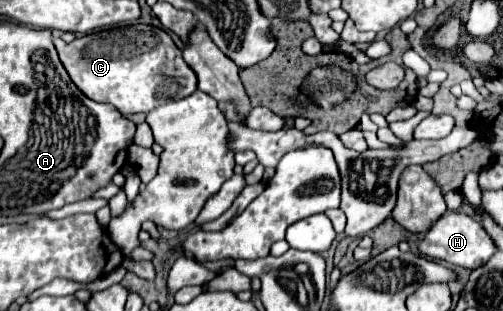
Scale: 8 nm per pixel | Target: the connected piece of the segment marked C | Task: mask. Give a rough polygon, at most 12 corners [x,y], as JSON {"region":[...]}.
{"region":[[151,24],[55,38],[75,86],[123,116],[197,90]]}

